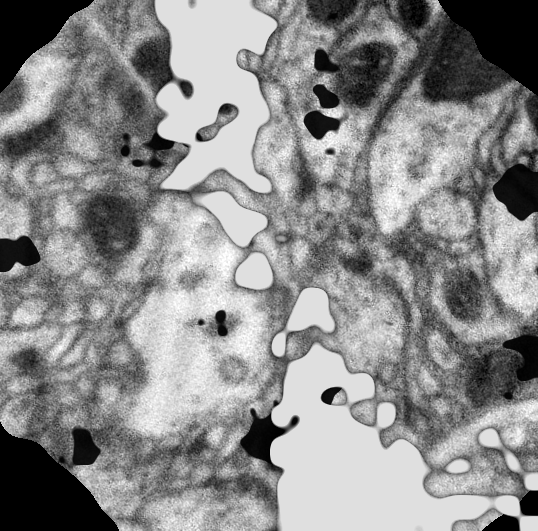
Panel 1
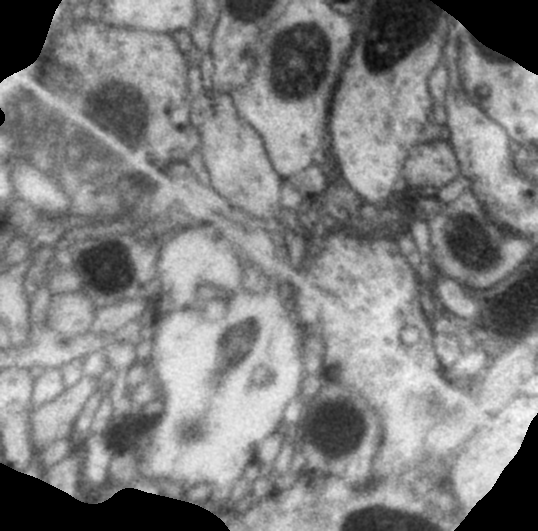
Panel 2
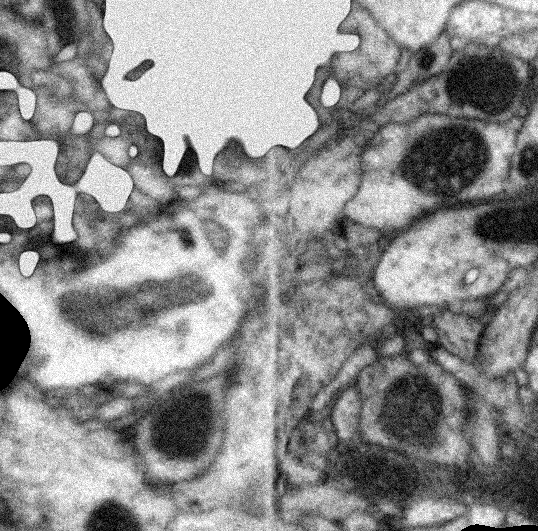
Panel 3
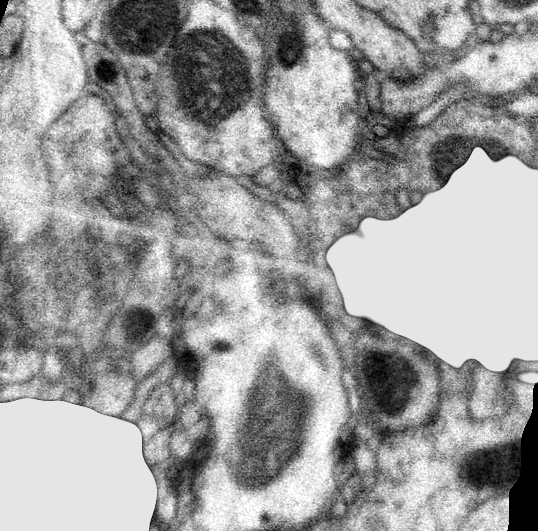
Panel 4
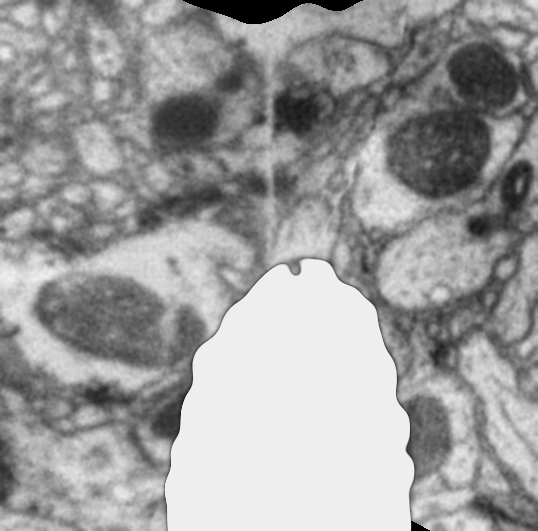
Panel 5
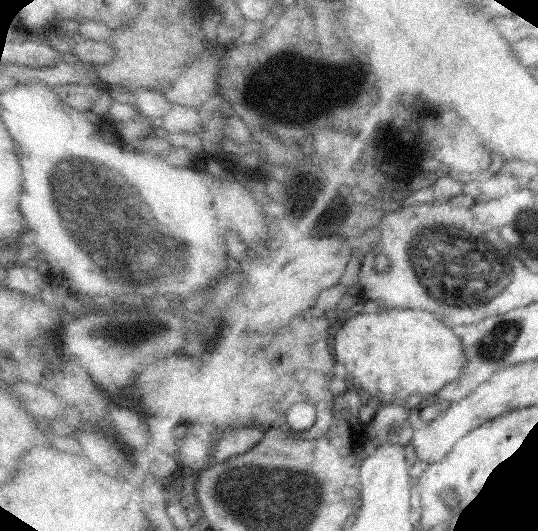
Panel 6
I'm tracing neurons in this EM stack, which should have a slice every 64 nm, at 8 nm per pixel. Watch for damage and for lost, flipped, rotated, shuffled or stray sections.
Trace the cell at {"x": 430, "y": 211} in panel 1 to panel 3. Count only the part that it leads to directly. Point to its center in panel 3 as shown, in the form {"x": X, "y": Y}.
{"x": 460, "y": 334}

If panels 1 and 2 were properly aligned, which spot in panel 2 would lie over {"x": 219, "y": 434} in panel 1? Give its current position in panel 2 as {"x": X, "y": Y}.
{"x": 270, "y": 442}

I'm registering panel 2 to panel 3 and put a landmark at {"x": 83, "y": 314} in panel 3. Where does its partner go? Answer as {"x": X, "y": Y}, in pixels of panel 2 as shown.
{"x": 187, "y": 441}

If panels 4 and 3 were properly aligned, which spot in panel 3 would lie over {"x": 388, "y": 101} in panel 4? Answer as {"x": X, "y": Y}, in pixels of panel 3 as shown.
{"x": 461, "y": 333}

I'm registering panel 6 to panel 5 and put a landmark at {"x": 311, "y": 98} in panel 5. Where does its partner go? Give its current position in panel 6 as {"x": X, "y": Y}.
{"x": 403, "y": 151}

